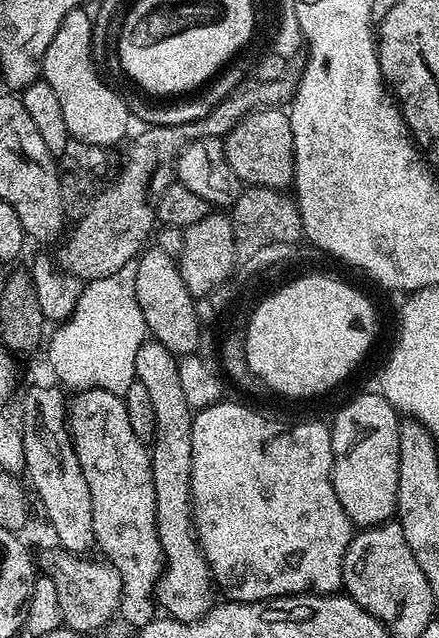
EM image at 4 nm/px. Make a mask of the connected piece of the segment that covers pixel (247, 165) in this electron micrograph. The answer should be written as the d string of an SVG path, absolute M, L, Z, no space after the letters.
M256 108L237 122L223 138L223 143L224 154L234 175L238 175L238 179L245 186L284 191L293 184L296 175L296 156L292 119L283 108Z

